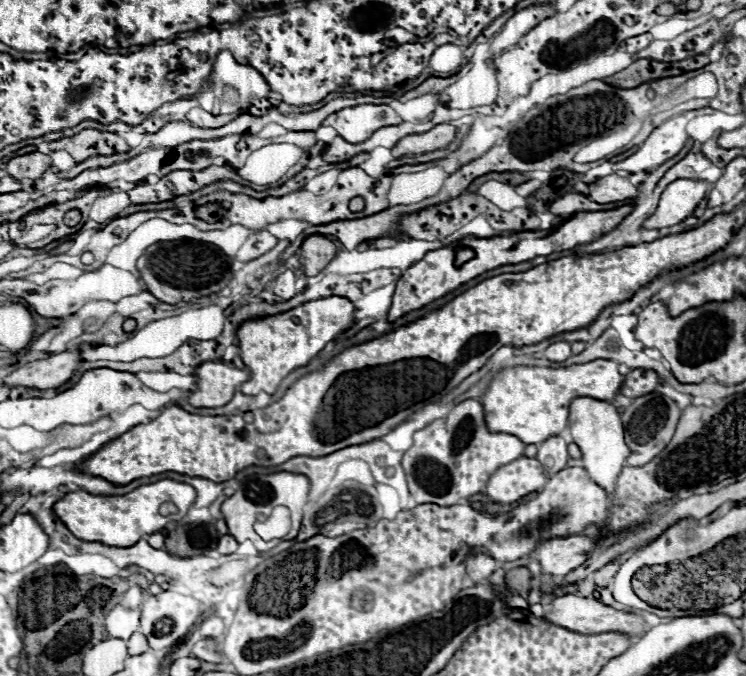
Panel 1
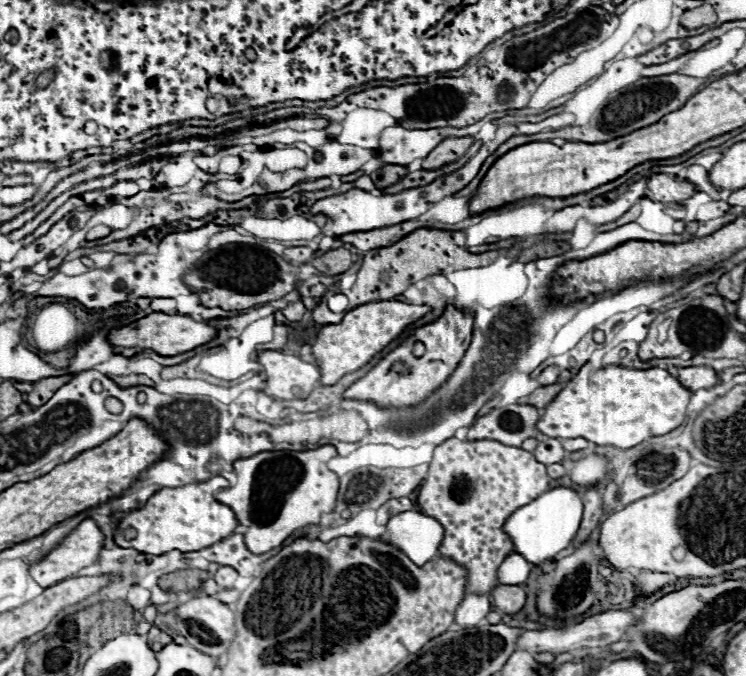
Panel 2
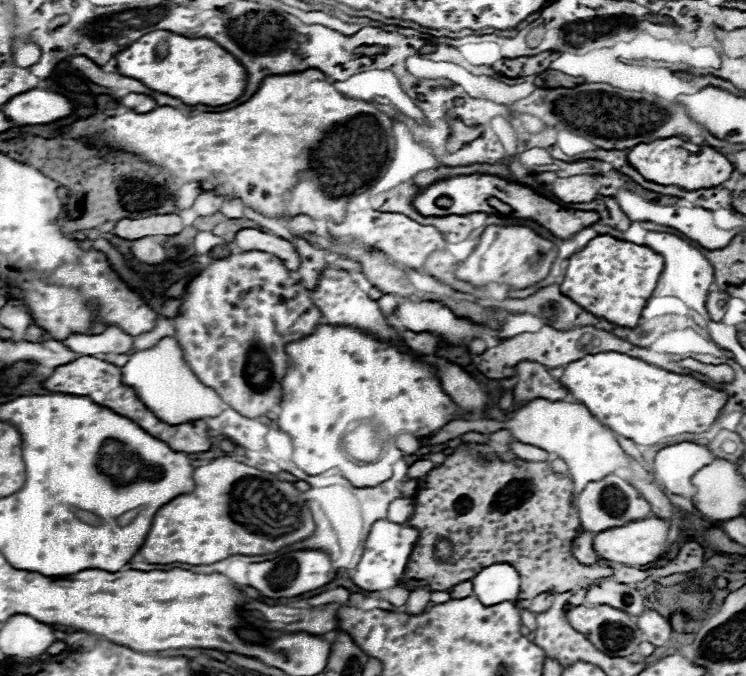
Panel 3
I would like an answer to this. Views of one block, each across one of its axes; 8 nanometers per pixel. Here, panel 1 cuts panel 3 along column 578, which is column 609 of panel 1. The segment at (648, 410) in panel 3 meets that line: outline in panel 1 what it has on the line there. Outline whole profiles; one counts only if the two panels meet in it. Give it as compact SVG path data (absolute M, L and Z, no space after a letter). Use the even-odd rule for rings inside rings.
M596 358L586 364L568 368L542 368L542 366L518 366L502 370L486 394L480 398L486 412L486 426L490 432L502 432L518 436L524 444L540 444L550 436L558 436L568 424L568 408L574 398L596 398L612 402L624 384L624 376L618 372L614 360Z

